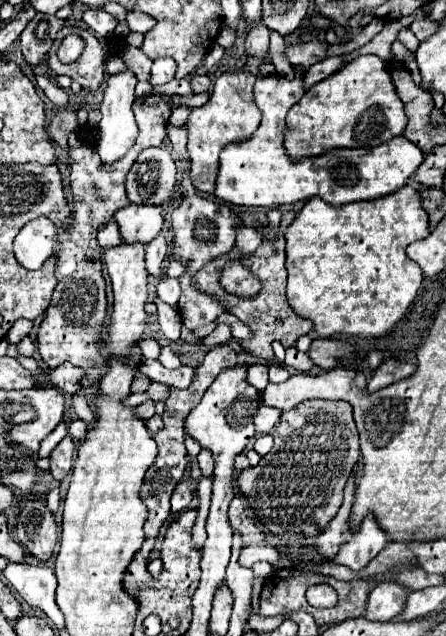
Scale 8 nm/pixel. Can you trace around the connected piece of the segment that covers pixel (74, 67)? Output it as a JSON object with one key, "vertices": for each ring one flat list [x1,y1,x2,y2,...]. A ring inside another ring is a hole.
{"vertices":[[63,27,56,36,55,41,46,55,46,62,56,75,65,75,79,81,85,91,97,91,105,79,105,59,109,55,107,45,101,43,88,29,80,27],[70,33,76,33,85,41,85,49,81,57,73,63,64,64,57,57,57,50,62,40]]}

